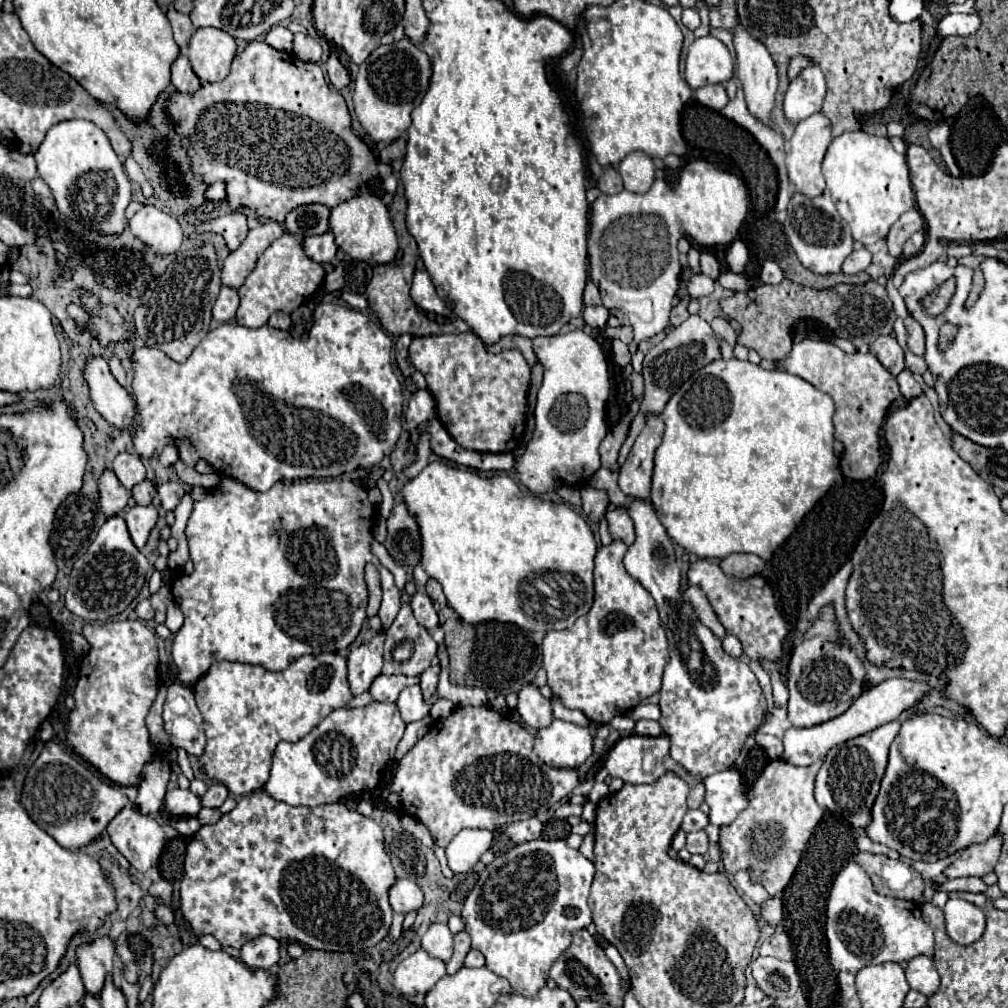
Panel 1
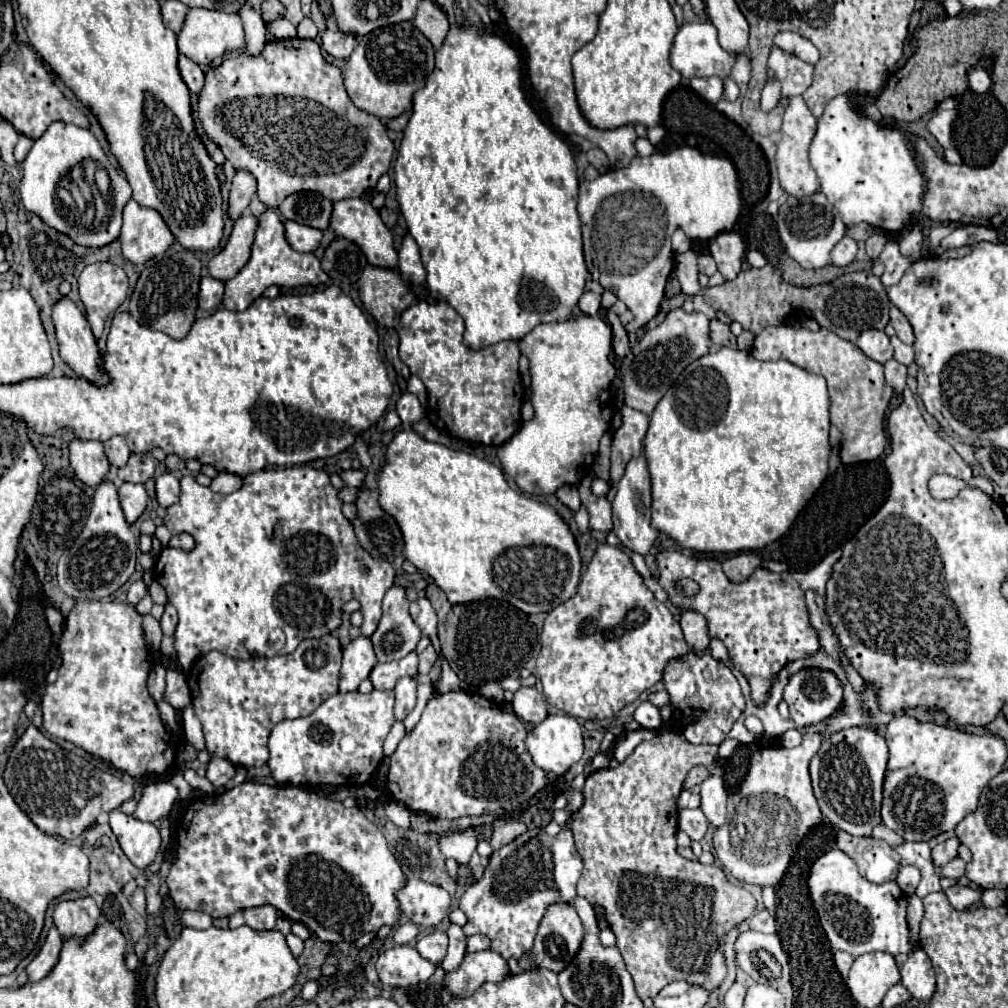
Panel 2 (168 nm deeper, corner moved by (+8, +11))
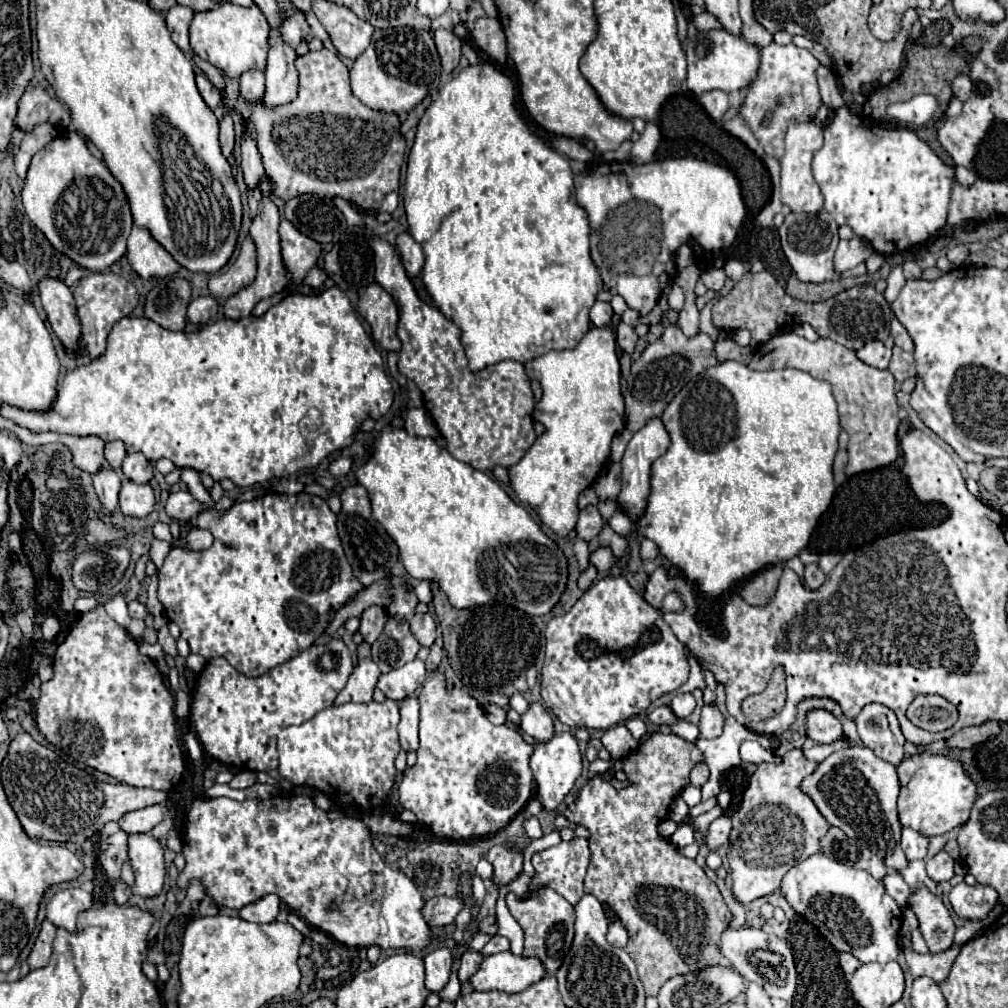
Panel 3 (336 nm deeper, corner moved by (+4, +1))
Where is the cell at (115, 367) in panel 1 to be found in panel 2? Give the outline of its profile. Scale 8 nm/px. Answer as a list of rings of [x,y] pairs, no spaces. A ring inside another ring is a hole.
[[[111,263],[87,265],[79,275],[79,297],[95,339],[103,335],[105,321],[125,301],[129,281],[121,267]]]

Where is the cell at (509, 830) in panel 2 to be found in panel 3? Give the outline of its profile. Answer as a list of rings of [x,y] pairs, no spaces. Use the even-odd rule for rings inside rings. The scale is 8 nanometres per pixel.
[[[513,843],[493,845],[487,859],[493,865],[493,881],[499,885],[507,885],[517,879],[523,869],[523,853]]]

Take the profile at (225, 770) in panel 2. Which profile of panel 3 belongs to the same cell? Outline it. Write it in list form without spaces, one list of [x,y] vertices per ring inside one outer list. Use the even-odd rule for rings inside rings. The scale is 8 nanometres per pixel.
[[[243,771],[243,773],[237,773],[237,775],[231,779],[229,787],[231,787],[231,789],[247,789],[247,787],[251,787],[253,783],[255,783],[255,775],[249,773],[249,771]]]

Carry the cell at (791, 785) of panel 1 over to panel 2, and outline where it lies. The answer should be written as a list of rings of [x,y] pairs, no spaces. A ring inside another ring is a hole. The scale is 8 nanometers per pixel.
[[[809,731],[799,747],[761,747],[753,753],[743,785],[729,797],[727,823],[713,837],[717,857],[735,879],[775,887],[787,873],[801,839],[823,823],[809,779],[809,761],[819,747],[821,735]]]

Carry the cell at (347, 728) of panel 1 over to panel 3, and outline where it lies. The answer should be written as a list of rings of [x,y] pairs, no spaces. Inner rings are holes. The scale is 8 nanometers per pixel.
[[[385,699],[383,703],[345,703],[333,705],[325,711],[319,711],[313,719],[297,725],[285,727],[277,737],[277,751],[279,751],[279,775],[293,785],[309,785],[315,787],[333,800],[356,805],[364,810],[375,808],[389,811],[389,791],[395,779],[395,757],[399,751],[399,737],[397,737],[397,723],[399,723],[399,707],[393,699]]]

